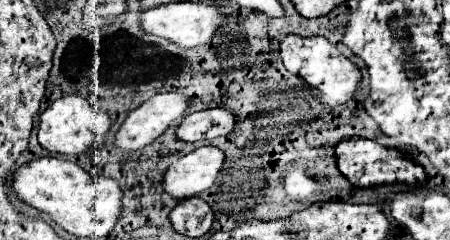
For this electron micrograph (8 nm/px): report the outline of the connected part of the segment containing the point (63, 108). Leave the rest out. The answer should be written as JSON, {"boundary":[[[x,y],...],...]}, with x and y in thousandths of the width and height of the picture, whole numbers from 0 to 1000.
{"boundary":[[[138,400],[111,450],[102,450],[89,475],[84,592],[107,633],[178,642],[178,633],[191,633],[200,608],[227,608],[240,533],[244,533],[240,475],[204,450],[191,408],[182,408],[182,400]]]}

